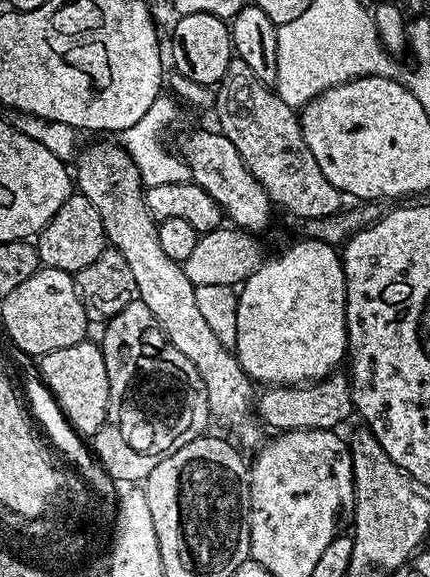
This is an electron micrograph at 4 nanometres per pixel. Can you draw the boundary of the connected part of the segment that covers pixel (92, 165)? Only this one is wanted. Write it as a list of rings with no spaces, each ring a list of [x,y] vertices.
[[[117,142],[89,144],[82,152],[80,149],[76,153],[76,164],[76,191],[87,197],[95,210],[99,210],[106,241],[119,250],[123,258],[127,258],[127,267],[135,278],[136,295],[145,303],[147,310],[155,314],[155,322],[159,322],[171,346],[175,346],[175,350],[179,350],[179,354],[187,357],[191,366],[199,370],[199,378],[203,378],[203,386],[207,390],[212,419],[216,423],[218,420],[242,449],[256,449],[262,443],[263,428],[255,415],[254,381],[249,379],[236,355],[223,346],[223,342],[215,338],[211,326],[207,326],[199,310],[199,302],[195,302],[198,289],[187,278],[184,267],[167,258],[167,253],[159,247],[158,221],[147,210],[146,187],[141,183],[141,175],[131,154]]]

